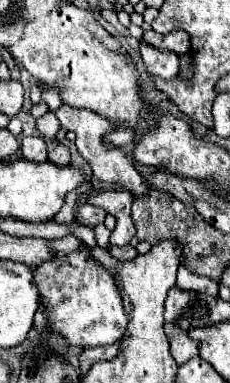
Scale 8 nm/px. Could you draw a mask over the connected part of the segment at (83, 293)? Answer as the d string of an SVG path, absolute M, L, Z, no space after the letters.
M82 245L70 253L54 253L50 261L44 261L34 269L32 281L40 293L40 305L44 307L50 329L62 335L68 345L110 345L124 335L128 317L122 297L112 275L92 259L90 247Z

